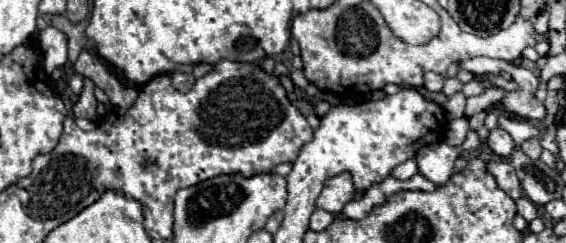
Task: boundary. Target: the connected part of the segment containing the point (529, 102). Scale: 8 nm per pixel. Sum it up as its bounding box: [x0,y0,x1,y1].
[502,67,546,121]

